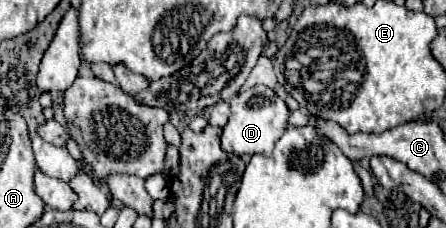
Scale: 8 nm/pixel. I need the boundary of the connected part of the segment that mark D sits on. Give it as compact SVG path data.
M258 84L250 90L238 92L230 100L230 106L232 106L232 114L228 124L222 130L222 148L228 154L236 154L236 156L242 156L242 154L272 156L274 144L278 142L278 138L284 134L288 126L290 110L286 102L280 96L276 96L268 86Z

